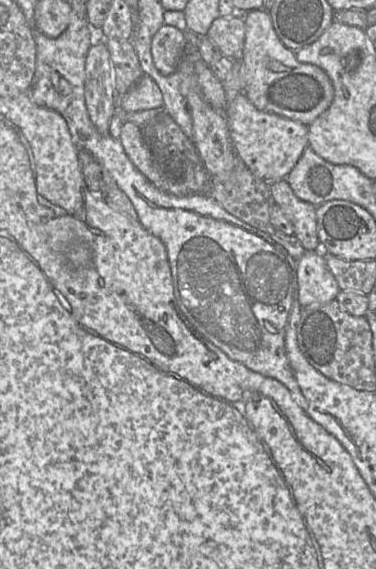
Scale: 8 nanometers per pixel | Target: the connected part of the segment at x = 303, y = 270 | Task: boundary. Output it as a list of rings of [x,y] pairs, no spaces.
[[[305,251],[297,263],[298,299],[303,308],[335,300],[340,288],[323,256]]]

